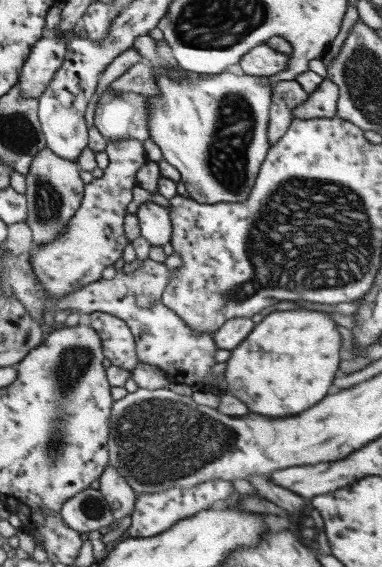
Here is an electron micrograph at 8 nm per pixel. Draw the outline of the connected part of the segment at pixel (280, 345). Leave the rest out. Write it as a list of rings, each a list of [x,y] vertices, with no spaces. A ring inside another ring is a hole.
[[[307,310],[273,312],[257,321],[257,328],[226,361],[224,378],[231,395],[243,400],[249,412],[263,416],[293,416],[319,404],[340,374],[341,344],[337,322],[331,314]]]

